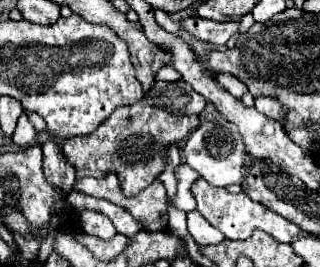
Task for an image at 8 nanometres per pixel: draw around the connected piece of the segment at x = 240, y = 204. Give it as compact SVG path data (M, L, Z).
M199 178L195 184L193 184L193 196L197 200L197 210L201 212L201 216L213 224L215 228L219 228L225 238L229 240L245 240L253 234L253 230L263 230L267 234L271 234L275 240L279 242L293 242L297 240L299 236L299 228L293 226L293 222L281 218L279 214L273 214L271 210L267 210L265 206L261 206L259 202L253 202L245 192L239 192L239 194L231 194L227 192L225 188L213 188L209 186L203 178Z

